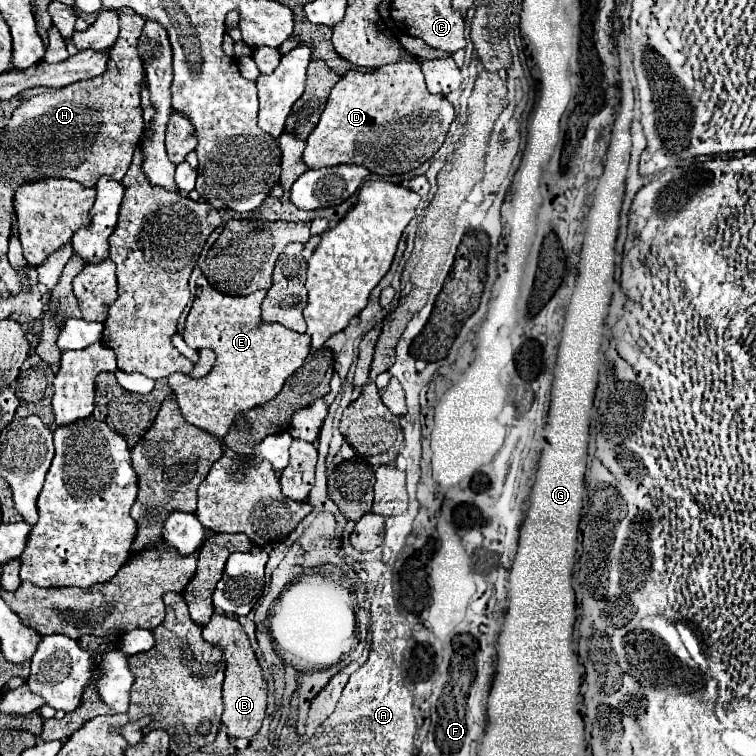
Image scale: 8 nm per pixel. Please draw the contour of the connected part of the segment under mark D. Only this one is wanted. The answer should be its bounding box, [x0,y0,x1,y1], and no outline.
[304,62,454,178]

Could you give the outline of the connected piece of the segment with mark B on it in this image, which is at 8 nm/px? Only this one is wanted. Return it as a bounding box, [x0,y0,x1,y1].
[202,614,268,738]

